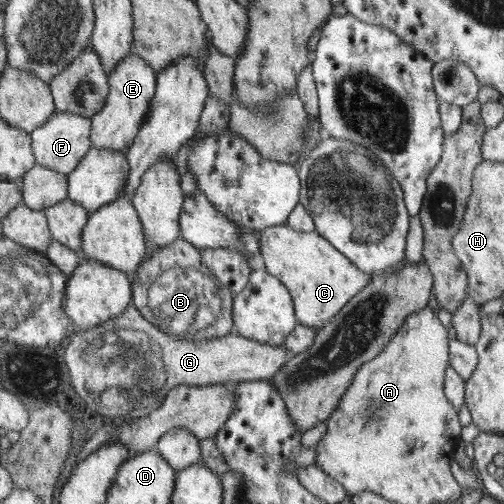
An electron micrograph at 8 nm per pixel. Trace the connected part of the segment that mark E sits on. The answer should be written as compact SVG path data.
M133 49L133 52L129 53L125 59L121 59L121 63L108 75L110 89L106 107L91 118L92 146L127 153L152 109L159 72L149 65L145 57L141 57Z

